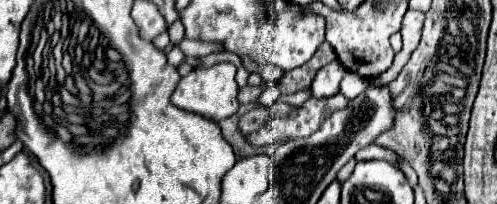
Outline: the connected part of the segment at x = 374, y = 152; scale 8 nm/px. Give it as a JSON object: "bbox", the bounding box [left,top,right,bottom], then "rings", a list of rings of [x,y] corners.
{"bbox":[354,144,402,164],"rings":[[[370,144],[370,146],[366,146],[366,148],[362,148],[356,156],[354,156],[358,162],[360,160],[378,160],[378,158],[384,158],[384,160],[388,160],[390,164],[398,164],[398,162],[402,162],[402,158],[400,156],[394,156],[388,148],[380,148],[380,146],[376,146],[376,144]]]}

